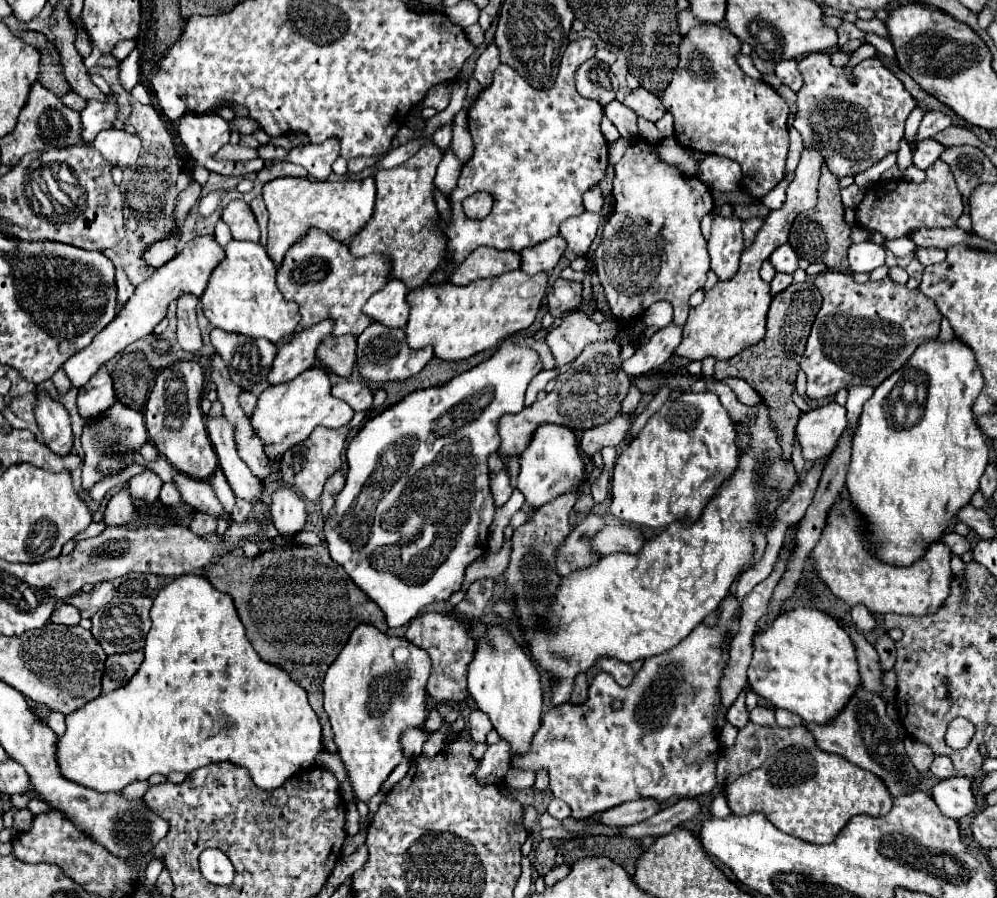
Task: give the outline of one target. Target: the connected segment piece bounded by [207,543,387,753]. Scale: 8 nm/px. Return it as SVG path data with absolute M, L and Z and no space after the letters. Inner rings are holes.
M325 543L315 545L315 547L299 547L299 545L275 547L271 551L257 555L255 559L245 559L243 551L235 549L211 565L207 579L211 581L211 585L215 589L231 595L231 599L237 607L239 619L245 625L247 639L251 641L251 645L259 653L259 657L265 663L285 669L289 673L289 677L307 691L309 703L311 703L313 711L319 715L319 723L323 727L323 739L321 739L323 751L337 753L337 745L333 741L333 731L331 731L327 713L323 709L323 677L325 677L329 665L337 659L343 645L347 643L351 631L357 627L357 621L359 621L359 625L369 623L375 627L387 627L385 619L381 617L381 609L377 609L377 605L373 605L373 601L369 601L365 597L365 593L361 593L357 589L357 585L353 585L353 581L349 579L345 569L341 569L341 565L331 561Z

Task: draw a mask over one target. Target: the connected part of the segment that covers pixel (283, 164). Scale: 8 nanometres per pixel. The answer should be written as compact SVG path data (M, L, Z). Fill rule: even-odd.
M279 161L279 163L273 163L265 169L261 169L257 173L257 179L261 183L267 183L267 181L273 181L277 177L307 177L309 173L301 167L301 165L295 165L295 163L289 163L289 161Z

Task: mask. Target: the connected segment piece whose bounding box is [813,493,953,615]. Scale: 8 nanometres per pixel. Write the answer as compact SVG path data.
M841 493L841 499L835 503L827 517L827 527L813 549L813 559L817 563L819 575L825 581L825 585L839 597L843 599L849 607L855 605L865 605L869 613L897 613L897 615L931 615L937 613L937 609L943 607L951 593L951 549L945 543L933 543L929 551L911 567L891 567L881 561L877 561L869 551L865 543L865 531L863 531L863 521L861 515L853 509L849 495Z

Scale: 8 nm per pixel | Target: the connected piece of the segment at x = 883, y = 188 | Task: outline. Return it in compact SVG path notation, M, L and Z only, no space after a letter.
M935 161L927 169L927 181L919 185L903 179L879 181L877 185L865 191L863 201L855 209L857 221L869 231L879 231L885 239L907 237L907 233L919 227L953 227L961 213L963 199L957 191L949 165L945 165L943 161Z

